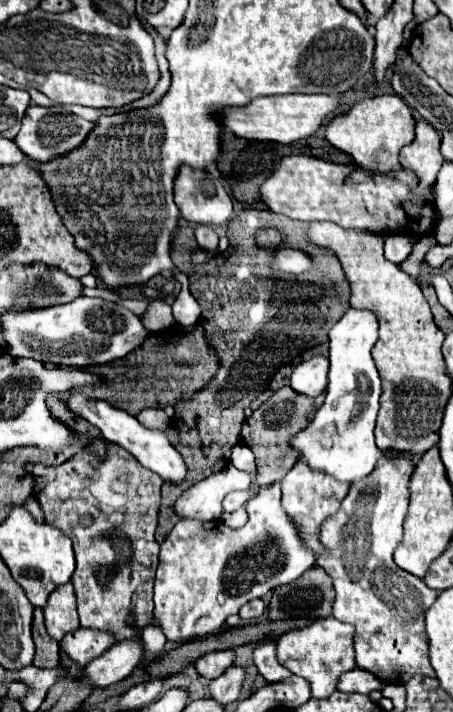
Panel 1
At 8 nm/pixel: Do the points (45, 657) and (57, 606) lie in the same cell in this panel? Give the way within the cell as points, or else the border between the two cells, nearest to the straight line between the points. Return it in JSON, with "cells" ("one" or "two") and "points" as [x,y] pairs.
{"cells":"two","points":[[43,609],[44,624],[46,630],[54,640],[59,641]]}

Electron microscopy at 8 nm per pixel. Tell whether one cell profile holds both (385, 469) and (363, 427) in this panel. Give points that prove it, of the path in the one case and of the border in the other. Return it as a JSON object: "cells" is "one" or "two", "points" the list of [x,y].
{"cells":"two","points":[[351,485],[371,475],[372,470],[376,468],[376,464],[382,459],[384,454]]}

